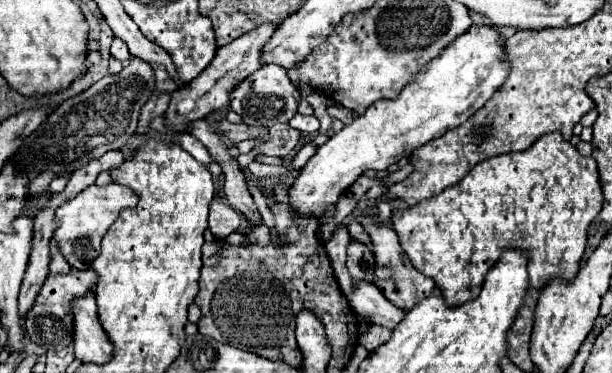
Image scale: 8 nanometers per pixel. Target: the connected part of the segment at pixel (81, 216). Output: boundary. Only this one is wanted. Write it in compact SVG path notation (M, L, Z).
M107 184L107 186L89 186L83 192L79 192L75 198L67 200L57 208L57 232L53 232L53 242L65 256L65 260L77 268L77 270L87 270L91 268L91 262L99 254L101 240L109 226L115 222L117 214L123 208L133 208L137 206L137 194L119 184Z

